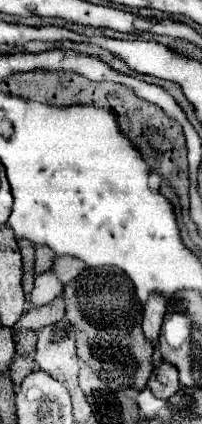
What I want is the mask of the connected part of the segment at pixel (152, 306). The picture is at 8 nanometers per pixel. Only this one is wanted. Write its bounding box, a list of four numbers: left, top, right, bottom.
[142,295,166,343]

